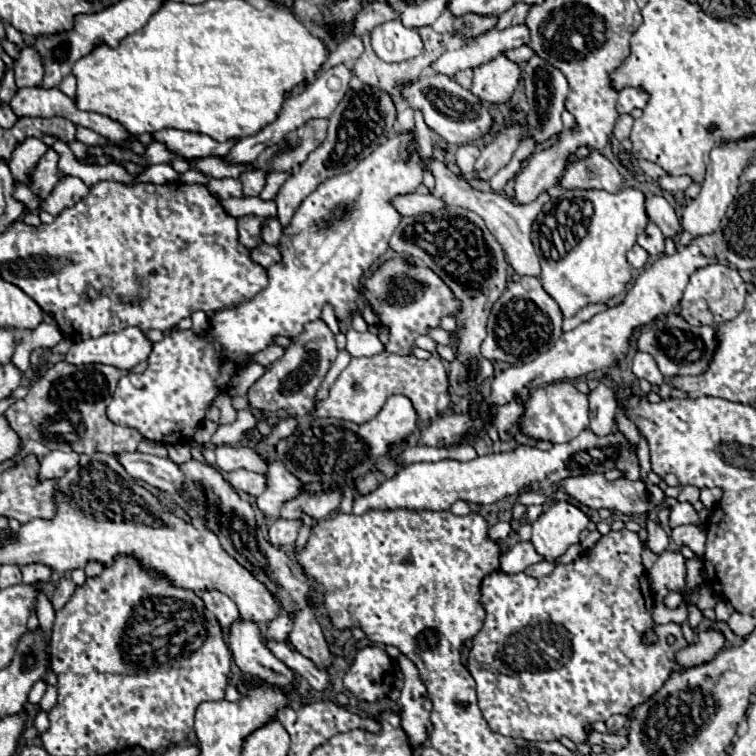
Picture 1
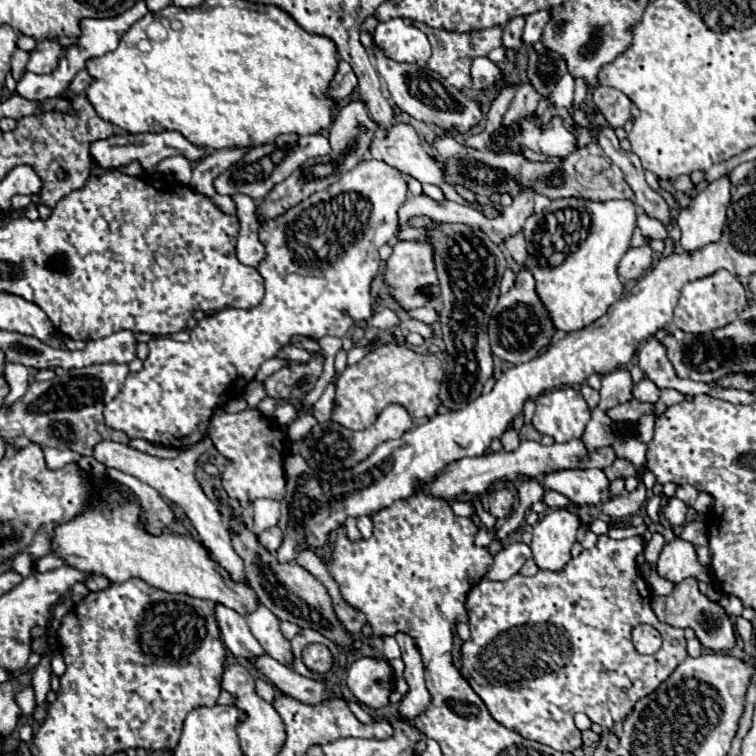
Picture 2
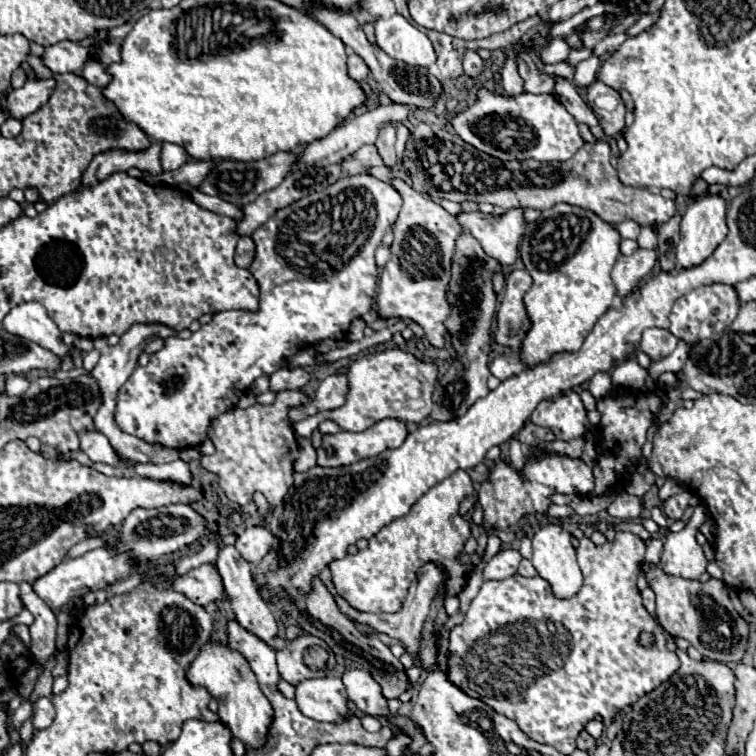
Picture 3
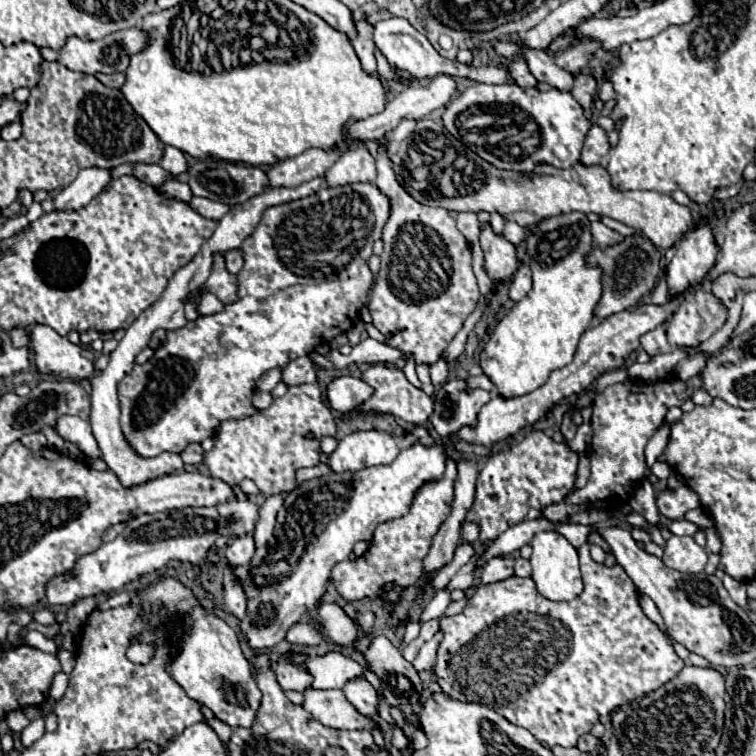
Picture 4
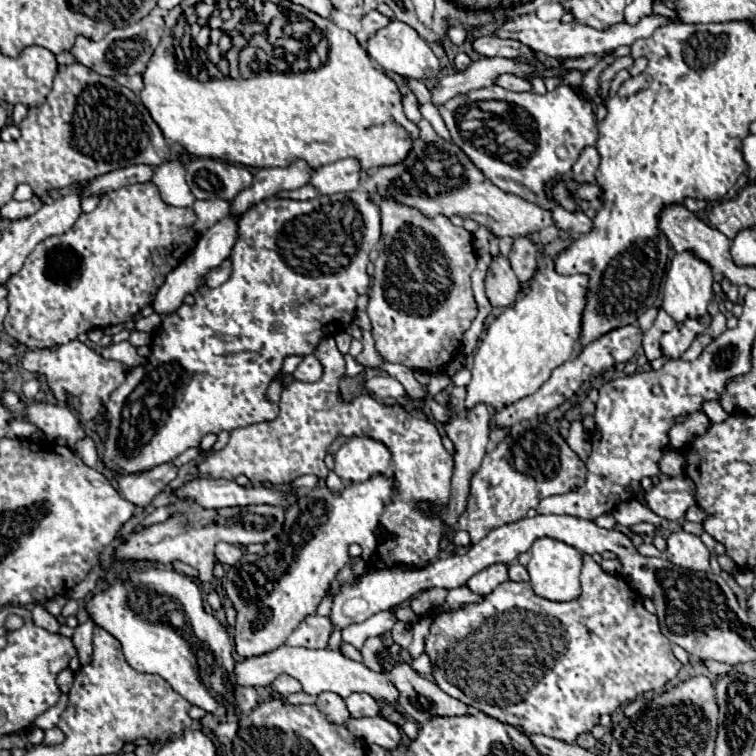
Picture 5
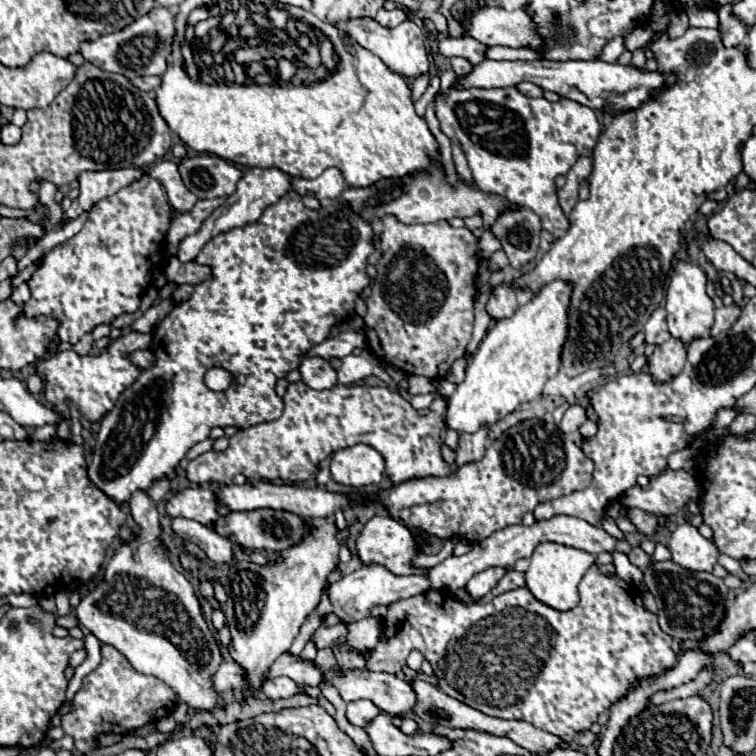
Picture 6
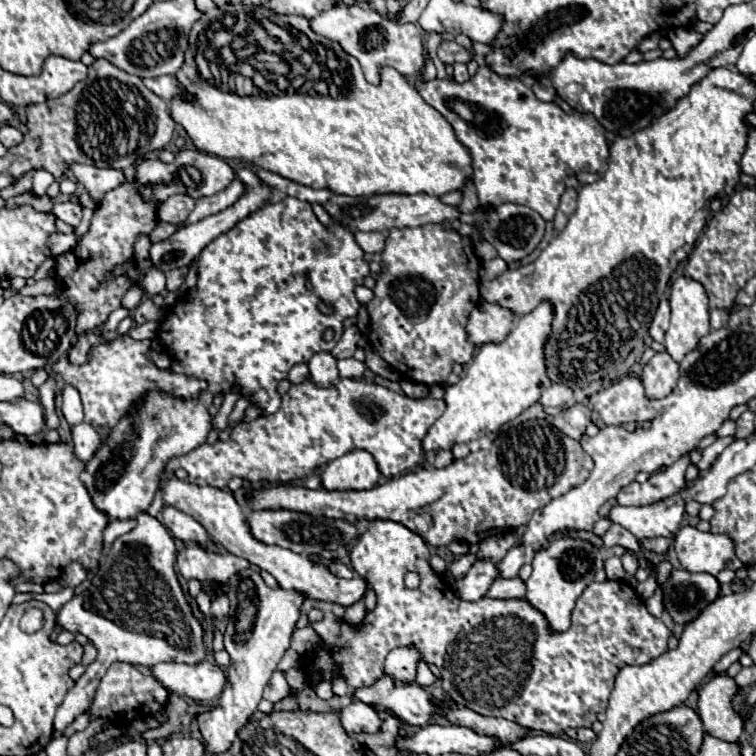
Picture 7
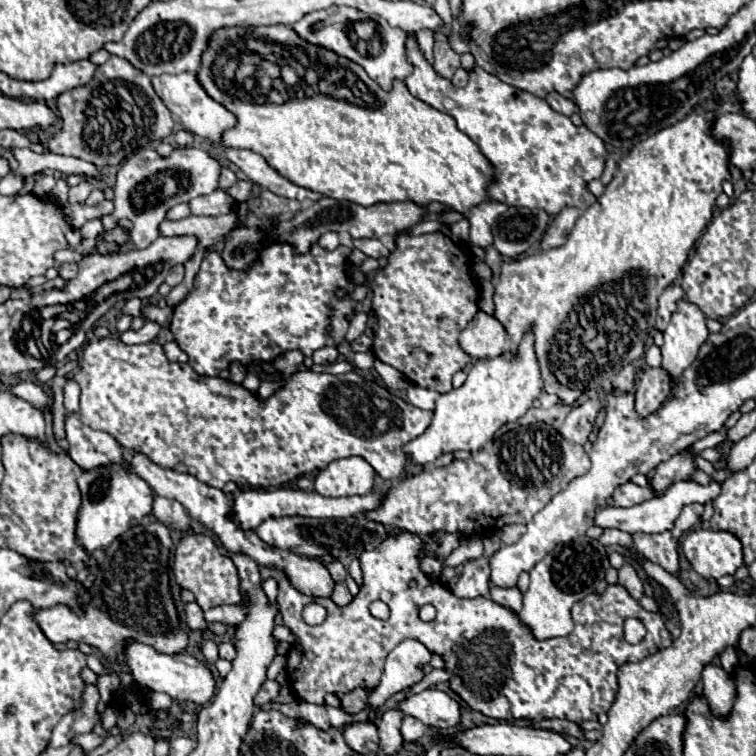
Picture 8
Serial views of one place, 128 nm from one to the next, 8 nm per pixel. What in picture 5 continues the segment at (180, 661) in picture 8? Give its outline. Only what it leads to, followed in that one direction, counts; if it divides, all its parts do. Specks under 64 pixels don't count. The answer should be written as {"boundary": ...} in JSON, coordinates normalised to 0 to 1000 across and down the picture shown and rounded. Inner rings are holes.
{"boundary":[[[370,854],[362,862],[354,862],[349,868],[325,870],[320,876],[310,878],[310,902],[315,907],[354,907],[360,905],[370,892],[381,892],[392,897],[402,915],[407,918],[423,918],[423,915],[444,915],[452,923],[460,923],[468,915],[484,915],[495,926],[508,931],[524,931],[526,929],[526,910],[519,905],[519,899],[508,889],[495,889],[484,884],[476,876],[468,876],[458,868],[452,868],[447,860],[407,860],[407,857],[386,857],[386,854]]]}

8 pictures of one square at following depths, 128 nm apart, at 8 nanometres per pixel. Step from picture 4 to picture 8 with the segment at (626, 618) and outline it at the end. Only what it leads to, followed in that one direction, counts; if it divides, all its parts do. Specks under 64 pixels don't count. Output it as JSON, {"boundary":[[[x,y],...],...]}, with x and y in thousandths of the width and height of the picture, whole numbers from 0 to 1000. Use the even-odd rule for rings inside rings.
{"boundary":[[[526,704],[526,709],[508,714],[508,720],[503,720],[503,725],[489,728],[489,730],[479,730],[476,746],[479,746],[481,770],[479,770],[479,775],[476,775],[476,783],[474,783],[474,786],[466,791],[466,796],[458,799],[458,802],[444,802],[444,799],[439,796],[439,791],[405,788],[405,786],[399,786],[397,780],[392,780],[392,778],[384,772],[384,767],[381,767],[378,762],[373,762],[373,765],[368,767],[368,804],[370,804],[370,812],[373,812],[373,817],[376,817],[376,828],[384,831],[384,836],[392,841],[392,849],[389,849],[389,854],[384,854],[384,862],[381,862],[381,868],[378,868],[378,878],[381,878],[378,886],[381,886],[381,897],[386,899],[386,902],[384,902],[384,905],[386,905],[386,913],[392,915],[392,921],[394,921],[397,926],[413,929],[413,931],[429,931],[431,915],[466,915],[466,913],[474,910],[474,907],[497,910],[497,905],[503,902],[503,894],[505,894],[505,889],[508,889],[508,873],[511,873],[511,868],[513,868],[513,865],[521,860],[521,854],[526,854],[534,844],[548,844],[548,847],[558,849],[569,862],[579,862],[579,865],[587,868],[587,873],[590,873],[590,886],[593,886],[593,892],[595,892],[595,910],[598,910],[622,937],[632,939],[635,944],[640,944],[640,947],[646,947],[646,950],[656,950],[656,952],[669,952],[669,955],[675,955],[675,952],[680,952],[680,950],[696,950],[696,952],[749,950],[749,952],[754,952],[754,955],[767,958],[767,955],[772,955],[772,952],[788,952],[788,947],[791,947],[794,942],[804,942],[804,937],[807,937],[810,929],[815,926],[815,915],[817,915],[815,889],[817,889],[817,884],[820,884],[823,878],[828,878],[828,876],[844,876],[844,873],[849,873],[849,870],[854,870],[854,868],[860,868],[860,865],[865,865],[865,862],[870,862],[870,860],[876,860],[876,857],[884,857],[884,854],[889,852],[889,841],[886,841],[886,836],[884,836],[881,828],[878,828],[878,817],[876,817],[873,812],[854,810],[854,807],[852,807],[841,794],[836,794],[836,791],[831,788],[831,783],[825,783],[825,778],[820,778],[817,772],[804,775],[796,788],[783,786],[783,788],[775,788],[772,794],[767,794],[767,796],[762,796],[762,799],[757,802],[759,833],[757,833],[749,844],[709,847],[709,844],[698,841],[698,831],[693,831],[693,825],[688,825],[688,820],[685,820],[685,815],[683,815],[680,810],[672,810],[672,804],[661,804],[661,802],[659,802],[656,796],[651,796],[648,791],[611,794],[611,791],[598,788],[598,783],[593,780],[593,775],[587,775],[587,772],[582,772],[582,770],[574,772],[574,770],[571,770],[563,759],[558,759],[558,754],[553,751],[553,730],[556,730],[556,728],[558,728],[558,714],[556,714],[550,706]],[[540,767],[550,767],[550,770],[553,770],[553,778],[542,778],[542,775],[540,775]],[[495,794],[505,794],[505,796],[511,796],[511,799],[516,802],[516,817],[513,817],[513,820],[508,820],[508,823],[505,823],[505,820],[497,820],[497,817],[487,810],[487,802],[489,802]],[[410,796],[418,796],[418,799],[423,799],[423,802],[429,802],[429,804],[434,807],[434,815],[431,815],[431,820],[429,820],[423,828],[407,828],[407,825],[399,820],[399,804],[402,804],[405,799],[410,799]],[[558,799],[571,799],[571,802],[577,804],[577,817],[574,817],[571,823],[558,823],[558,820],[553,817],[553,804],[556,804]],[[828,817],[844,817],[844,820],[849,820],[849,825],[852,825],[854,833],[857,833],[849,849],[844,849],[844,852],[831,852],[831,849],[825,849],[825,820],[828,820]]]}

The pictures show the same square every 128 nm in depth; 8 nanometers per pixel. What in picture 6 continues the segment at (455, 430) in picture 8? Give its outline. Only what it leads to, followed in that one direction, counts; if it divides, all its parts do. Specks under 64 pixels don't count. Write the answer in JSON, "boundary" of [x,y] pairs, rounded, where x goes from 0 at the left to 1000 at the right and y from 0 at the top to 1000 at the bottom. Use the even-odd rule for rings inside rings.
{"boundary":[[[730,373],[717,381],[696,405],[685,407],[672,423],[661,423],[646,434],[646,442],[635,452],[630,468],[619,476],[616,503],[603,511],[603,519],[593,526],[590,566],[611,571],[630,571],[638,563],[648,563],[693,532],[704,532],[717,521],[722,503],[733,500],[741,487],[741,460],[746,455],[749,413],[754,397],[751,376]]]}

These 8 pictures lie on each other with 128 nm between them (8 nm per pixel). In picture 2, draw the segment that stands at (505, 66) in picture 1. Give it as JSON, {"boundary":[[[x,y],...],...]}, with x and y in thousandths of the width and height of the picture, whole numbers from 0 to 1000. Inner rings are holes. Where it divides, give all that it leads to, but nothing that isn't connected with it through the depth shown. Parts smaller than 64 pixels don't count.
{"boundary":[[[630,77],[624,79],[624,87],[622,87],[622,103],[624,103],[624,116],[646,116],[656,106],[661,106],[664,98],[659,87],[646,77]]]}

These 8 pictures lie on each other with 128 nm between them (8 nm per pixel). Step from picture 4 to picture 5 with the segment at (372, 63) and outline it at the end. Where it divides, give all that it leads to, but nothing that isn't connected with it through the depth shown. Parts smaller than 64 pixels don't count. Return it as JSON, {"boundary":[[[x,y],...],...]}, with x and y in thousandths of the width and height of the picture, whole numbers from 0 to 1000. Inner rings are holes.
{"boundary":[[[492,13],[489,19],[484,19],[484,21],[479,24],[479,40],[471,45],[474,56],[481,58],[481,56],[487,53],[487,48],[492,48],[497,40],[508,37],[511,32],[516,32],[516,24],[508,21],[508,19],[503,19],[500,13]]]}

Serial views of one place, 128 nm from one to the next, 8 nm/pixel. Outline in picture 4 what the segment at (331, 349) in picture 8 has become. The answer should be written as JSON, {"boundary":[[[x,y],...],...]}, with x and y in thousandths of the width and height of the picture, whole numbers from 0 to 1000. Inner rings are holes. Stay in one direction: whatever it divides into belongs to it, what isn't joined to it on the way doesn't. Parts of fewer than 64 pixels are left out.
{"boundary":[[[410,471],[392,474],[392,476],[386,476],[381,484],[376,484],[373,503],[376,503],[381,511],[405,508],[405,505],[418,505],[418,484],[413,481]]]}

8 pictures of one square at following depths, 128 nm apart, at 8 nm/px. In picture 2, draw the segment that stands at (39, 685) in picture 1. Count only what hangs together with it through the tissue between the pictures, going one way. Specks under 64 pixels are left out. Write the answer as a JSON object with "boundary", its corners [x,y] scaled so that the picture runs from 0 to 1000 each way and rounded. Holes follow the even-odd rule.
{"boundary":[[[34,907],[34,910],[24,913],[24,915],[19,918],[19,923],[21,923],[21,931],[26,934],[26,939],[29,939],[34,947],[40,947],[42,939],[45,939],[45,913],[42,913],[40,907]]]}

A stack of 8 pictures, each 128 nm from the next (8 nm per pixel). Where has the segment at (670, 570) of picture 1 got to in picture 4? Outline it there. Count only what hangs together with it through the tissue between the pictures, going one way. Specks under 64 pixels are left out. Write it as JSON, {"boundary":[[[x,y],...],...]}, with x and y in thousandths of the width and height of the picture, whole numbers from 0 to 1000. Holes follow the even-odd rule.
{"boundary":[[[886,709],[878,722],[878,746],[892,754],[923,759],[937,743],[937,733],[929,722],[918,717],[915,709]]]}

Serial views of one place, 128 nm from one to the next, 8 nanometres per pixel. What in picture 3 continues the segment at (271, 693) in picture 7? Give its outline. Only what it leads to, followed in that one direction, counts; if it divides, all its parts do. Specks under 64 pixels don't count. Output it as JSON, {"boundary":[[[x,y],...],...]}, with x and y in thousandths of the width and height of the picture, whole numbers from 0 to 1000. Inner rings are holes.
{"boundary":[[[394,841],[392,847],[381,849],[376,860],[368,860],[365,862],[370,894],[381,905],[394,907],[399,899],[429,894],[429,886],[413,886],[413,884],[407,884],[402,878],[402,860],[410,857],[410,854],[426,854],[426,857],[431,857],[431,852],[423,844],[415,844],[415,841]]]}

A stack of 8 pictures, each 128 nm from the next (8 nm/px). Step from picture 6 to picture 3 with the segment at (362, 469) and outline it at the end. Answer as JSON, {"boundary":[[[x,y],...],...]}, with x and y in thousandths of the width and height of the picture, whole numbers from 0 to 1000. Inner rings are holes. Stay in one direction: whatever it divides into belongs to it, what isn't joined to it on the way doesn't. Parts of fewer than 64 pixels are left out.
{"boundary":[[[521,553],[503,556],[481,571],[447,571],[442,577],[426,577],[426,590],[418,595],[421,614],[423,616],[442,616],[442,619],[444,616],[460,616],[460,614],[468,614],[471,608],[492,606],[508,595],[526,593],[537,582],[537,577],[540,577],[537,561],[529,556],[521,556]]]}

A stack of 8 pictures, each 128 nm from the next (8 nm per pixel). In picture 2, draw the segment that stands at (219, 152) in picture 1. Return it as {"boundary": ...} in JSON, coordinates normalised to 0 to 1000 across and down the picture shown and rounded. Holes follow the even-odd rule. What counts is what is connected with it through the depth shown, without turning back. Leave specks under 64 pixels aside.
{"boundary":[[[159,175],[159,180],[148,180],[148,185],[127,185],[127,190],[122,190],[119,201],[122,201],[122,209],[124,209],[127,220],[132,220],[138,225],[143,225],[143,222],[151,225],[151,222],[159,222],[159,220],[167,220],[167,217],[183,212],[193,230],[206,230],[209,214],[222,209],[222,206],[241,204],[254,214],[265,212],[267,206],[272,206],[270,196],[259,196],[257,190],[249,190],[249,185],[243,185],[243,180],[238,180],[238,175],[212,175],[212,177],[169,177],[169,175]]]}

